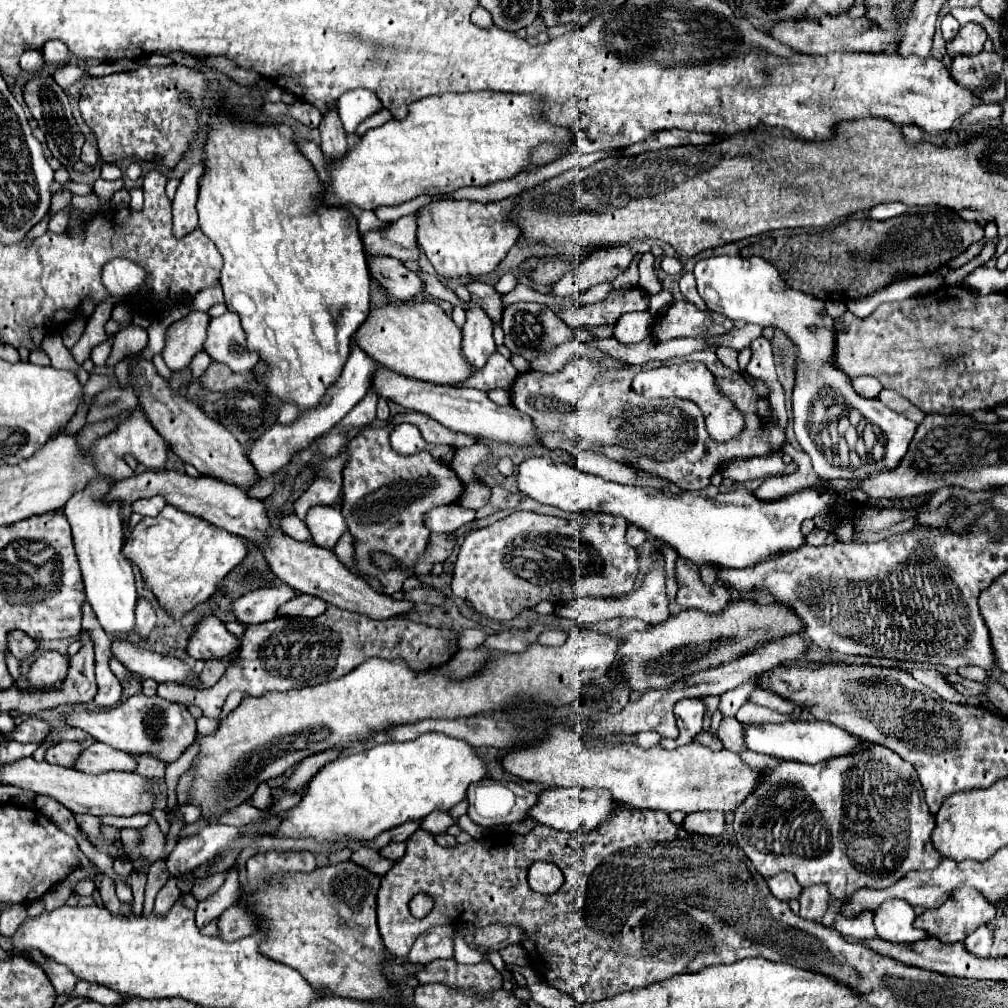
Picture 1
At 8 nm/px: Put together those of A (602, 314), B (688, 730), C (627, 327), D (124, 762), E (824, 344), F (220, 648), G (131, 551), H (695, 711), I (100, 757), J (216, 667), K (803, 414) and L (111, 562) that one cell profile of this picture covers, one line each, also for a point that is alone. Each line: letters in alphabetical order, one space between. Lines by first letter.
A
B H
C
D I
E K
F
G
J
L

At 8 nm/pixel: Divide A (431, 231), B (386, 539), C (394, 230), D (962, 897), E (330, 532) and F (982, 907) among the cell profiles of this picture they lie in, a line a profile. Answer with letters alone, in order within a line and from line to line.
A
B
C
D F
E

